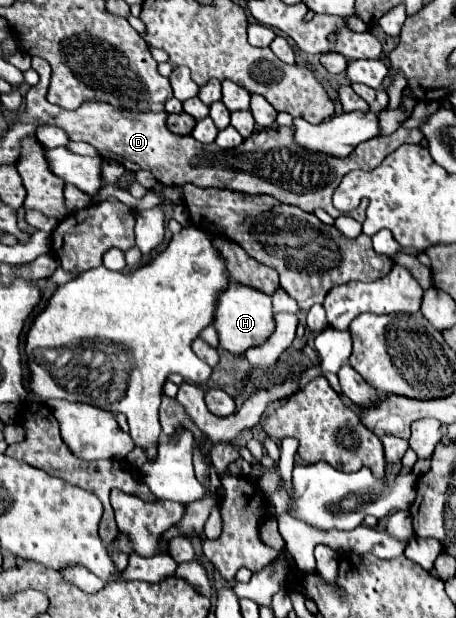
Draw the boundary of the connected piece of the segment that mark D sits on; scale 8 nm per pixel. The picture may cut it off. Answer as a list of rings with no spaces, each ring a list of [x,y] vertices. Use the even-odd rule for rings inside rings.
[[[32,57],[32,69],[40,75],[40,81],[26,93],[26,111],[18,115],[18,121],[22,123],[58,125],[68,133],[70,141],[86,141],[94,145],[102,159],[114,159],[126,165],[128,171],[148,169],[162,185],[168,187],[198,183],[198,187],[224,187],[248,195],[266,193],[282,203],[302,207],[308,213],[320,207],[330,217],[342,215],[332,205],[332,193],[346,173],[354,169],[372,171],[396,147],[404,143],[420,143],[424,139],[420,129],[400,127],[388,137],[374,137],[356,145],[352,155],[344,159],[332,159],[328,155],[316,155],[304,151],[302,147],[296,147],[296,143],[292,143],[292,127],[270,127],[252,133],[236,149],[220,149],[216,143],[204,145],[192,139],[192,135],[174,135],[166,127],[166,113],[134,113],[96,101],[84,103],[80,105],[80,109],[74,111],[52,105],[46,99],[50,83],[48,61],[44,61],[42,57]]]

